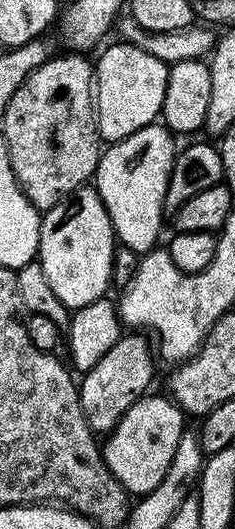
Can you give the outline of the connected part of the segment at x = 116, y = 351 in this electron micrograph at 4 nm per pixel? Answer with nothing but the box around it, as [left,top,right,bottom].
[78,331,154,435]

